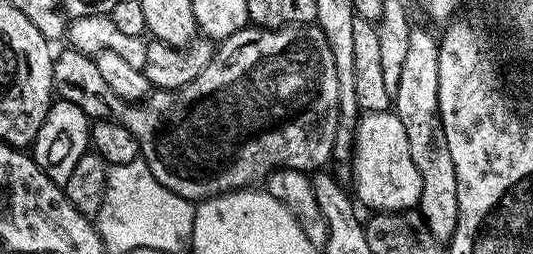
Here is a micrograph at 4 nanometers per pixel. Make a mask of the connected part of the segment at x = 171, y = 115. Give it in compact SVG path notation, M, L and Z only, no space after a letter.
M249 24L241 32L218 43L213 60L205 64L205 72L201 72L193 84L185 84L185 88L173 91L152 89L142 102L127 105L117 92L110 90L109 84L105 84L94 57L64 48L53 58L54 93L64 102L77 104L77 108L92 120L122 122L139 141L142 161L161 185L198 204L232 190L254 187L275 170L275 162L287 162L287 158L255 158L255 154L275 154L275 150L271 150L271 146L275 146L271 130L283 126L283 122L291 122L291 114L303 110L307 94L319 90L319 66L315 66L315 31L318 28L315 24L296 24L282 26L280 30L264 30L262 26Z

